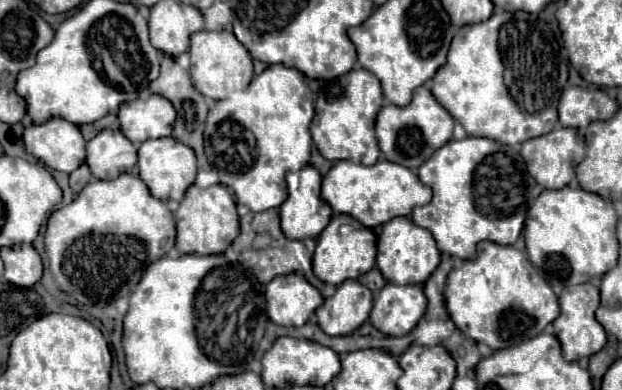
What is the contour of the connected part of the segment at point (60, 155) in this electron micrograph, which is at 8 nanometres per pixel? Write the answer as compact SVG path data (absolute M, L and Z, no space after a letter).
M65 119L27 127L23 141L33 157L55 171L71 173L85 161L85 139L79 127Z

